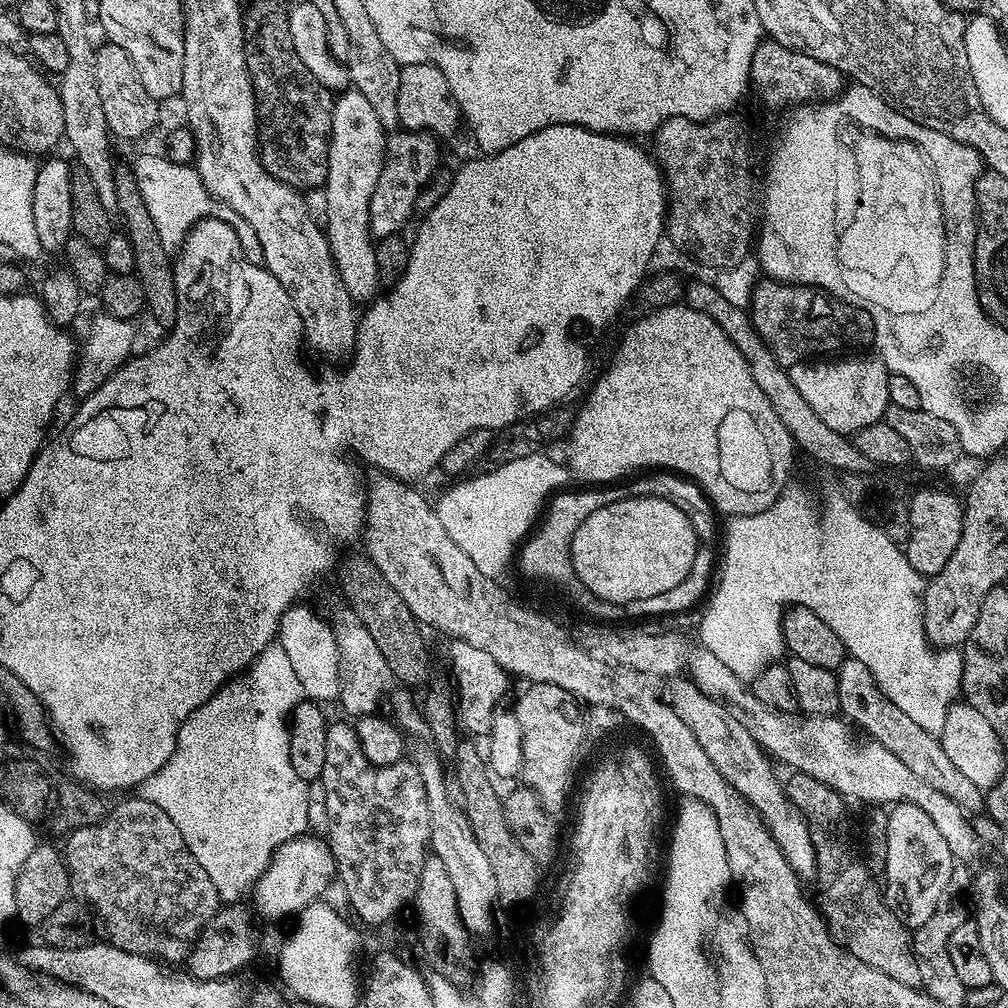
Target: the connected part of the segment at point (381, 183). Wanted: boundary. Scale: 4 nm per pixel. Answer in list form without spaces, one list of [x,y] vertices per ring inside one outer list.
[[[396,130],[387,137],[382,174],[378,174],[368,211],[368,230],[373,237],[397,235],[401,231],[400,227],[414,216],[418,194],[427,187],[440,164],[440,152],[436,144],[437,137],[429,136],[426,132]]]

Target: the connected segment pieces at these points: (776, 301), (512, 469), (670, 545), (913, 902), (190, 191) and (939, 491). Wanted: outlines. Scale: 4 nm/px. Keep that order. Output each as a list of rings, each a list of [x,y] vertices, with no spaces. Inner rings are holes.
[[[771,278],[756,281],[750,307],[752,324],[779,364],[791,366],[811,361],[821,354],[873,347],[876,331],[869,309],[856,302],[847,304],[836,296],[839,295],[808,284],[782,284]]]
[[[548,454],[497,464],[481,476],[472,474],[453,483],[456,485],[446,489],[440,501],[435,501],[434,507],[442,526],[446,526],[446,534],[456,537],[458,546],[474,558],[474,566],[478,566],[482,574],[500,578],[508,563],[511,560],[513,563],[518,545],[533,531],[546,501],[570,480],[569,469],[561,461],[560,464]]]
[[[627,496],[625,500],[602,506],[602,510],[594,510],[594,514],[590,514],[590,518],[578,526],[572,539],[570,562],[576,571],[577,581],[593,596],[623,606],[642,598],[654,598],[654,594],[666,594],[666,590],[674,590],[674,586],[678,586],[678,582],[690,574],[690,566],[694,566],[697,543],[690,518],[674,501],[654,496]]]
[[[894,804],[888,812],[889,826],[886,830],[886,858],[882,865],[882,891],[888,908],[909,930],[915,930],[918,926],[926,926],[938,906],[938,902],[944,897],[946,886],[952,877],[954,858],[950,854],[950,846],[946,846],[946,838],[938,834],[938,826],[930,822],[926,810],[913,804]]]
[[[167,155],[161,156],[140,156],[134,163],[138,190],[142,194],[142,202],[146,202],[146,210],[150,212],[150,219],[154,222],[154,230],[158,232],[158,238],[162,246],[169,250],[179,249],[188,236],[189,230],[196,226],[199,220],[205,215],[208,208],[210,194],[205,191],[203,182],[199,179],[195,167],[188,164],[175,164]]]
[[[920,488],[911,493],[908,509],[910,510],[910,530],[906,541],[906,551],[910,566],[918,570],[926,578],[931,578],[946,566],[950,554],[954,554],[958,546],[958,538],[962,538],[962,518],[964,506],[961,497],[947,492],[944,488]]]

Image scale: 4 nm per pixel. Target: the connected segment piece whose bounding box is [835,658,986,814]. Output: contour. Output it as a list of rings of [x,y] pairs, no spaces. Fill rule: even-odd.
[[[845,658],[835,669],[836,681],[838,682],[838,698],[840,699],[840,712],[857,729],[865,728],[867,735],[873,740],[877,740],[894,758],[898,758],[910,769],[913,774],[918,774],[922,782],[934,786],[934,790],[942,790],[946,798],[950,798],[955,804],[960,805],[967,813],[973,814],[985,807],[985,793],[970,778],[961,774],[954,762],[946,758],[946,750],[942,750],[939,739],[933,733],[922,730],[922,726],[917,726],[886,694],[882,694],[876,675],[868,668],[867,659],[852,660]],[[860,727],[860,728],[859,728]]]

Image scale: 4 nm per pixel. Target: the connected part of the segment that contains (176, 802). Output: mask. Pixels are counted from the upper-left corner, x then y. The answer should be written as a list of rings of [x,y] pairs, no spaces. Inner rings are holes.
[[[279,642],[267,644],[260,657],[252,661],[243,674],[237,674],[231,680],[227,680],[206,703],[198,706],[198,710],[194,710],[186,717],[178,730],[174,754],[170,754],[166,766],[162,766],[162,770],[150,774],[150,778],[146,778],[146,782],[142,782],[138,789],[139,799],[154,802],[154,806],[162,806],[162,810],[166,810],[166,814],[170,814],[174,826],[178,826],[178,830],[182,830],[182,838],[186,838],[186,846],[190,846],[190,854],[194,854],[194,858],[198,858],[202,870],[206,870],[206,874],[210,874],[210,882],[214,882],[221,901],[225,905],[232,906],[243,901],[240,899],[251,893],[252,889],[256,887],[260,875],[268,869],[272,855],[283,844],[293,840],[295,836],[305,835],[309,831],[308,788],[310,788],[310,784],[309,781],[298,776],[290,760],[289,721],[292,712],[302,701],[303,696],[304,687],[302,682],[298,682],[298,674],[294,674],[294,666],[290,666],[290,657],[287,656],[286,650]]]

